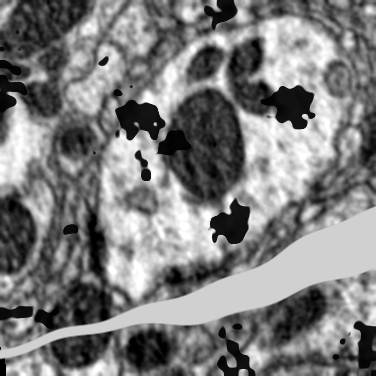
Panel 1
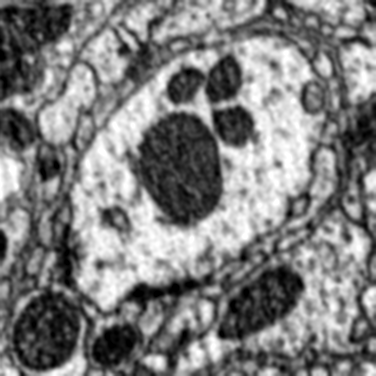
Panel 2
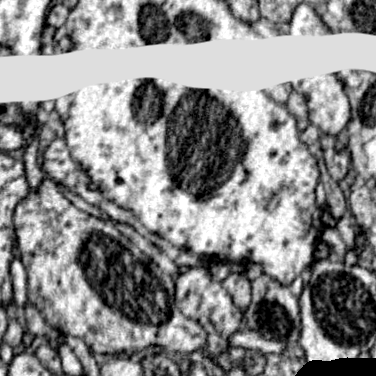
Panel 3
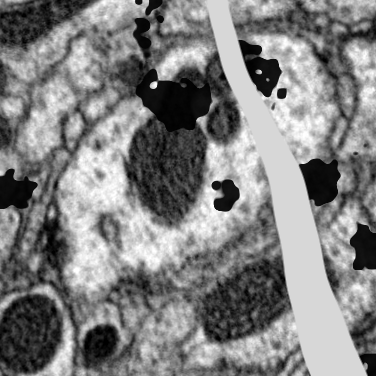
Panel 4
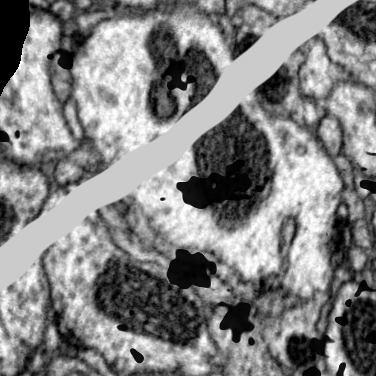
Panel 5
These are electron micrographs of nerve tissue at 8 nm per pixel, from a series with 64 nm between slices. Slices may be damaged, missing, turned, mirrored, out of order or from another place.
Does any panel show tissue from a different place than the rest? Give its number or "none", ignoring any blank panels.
none

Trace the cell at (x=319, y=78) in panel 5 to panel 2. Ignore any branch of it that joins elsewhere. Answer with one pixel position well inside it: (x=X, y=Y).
(x=105, y=52)

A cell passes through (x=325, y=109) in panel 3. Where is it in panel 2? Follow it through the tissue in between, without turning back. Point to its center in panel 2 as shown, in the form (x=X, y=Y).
(x=58, y=121)

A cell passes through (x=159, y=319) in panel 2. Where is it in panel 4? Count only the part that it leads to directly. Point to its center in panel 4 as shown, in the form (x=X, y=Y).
(x=134, y=308)

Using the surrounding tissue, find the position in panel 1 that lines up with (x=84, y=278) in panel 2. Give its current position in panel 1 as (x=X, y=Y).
(x=113, y=264)

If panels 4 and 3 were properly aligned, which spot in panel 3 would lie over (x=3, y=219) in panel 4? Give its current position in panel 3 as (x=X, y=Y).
(x=367, y=197)

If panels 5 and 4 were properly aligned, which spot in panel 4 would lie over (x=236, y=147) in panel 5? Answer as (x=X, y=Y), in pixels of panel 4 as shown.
(x=164, y=144)

